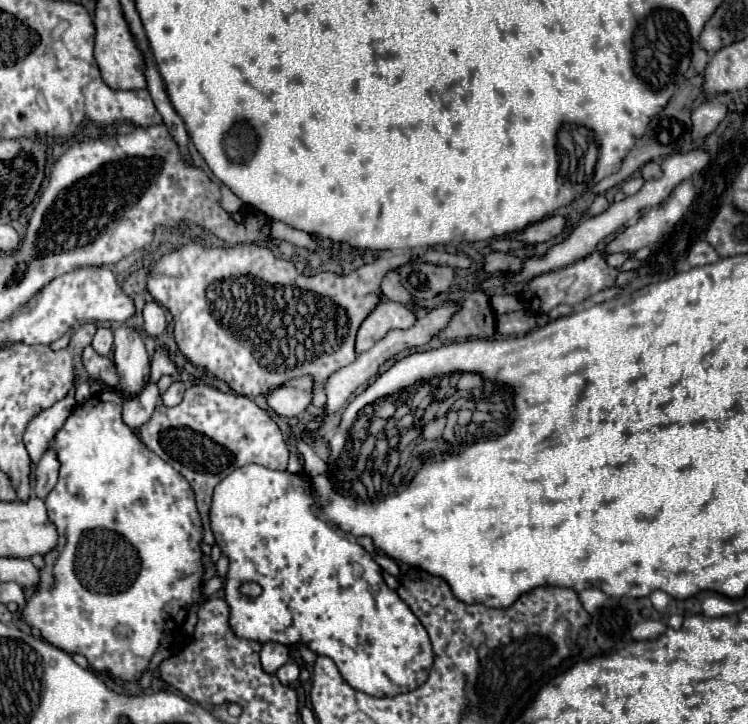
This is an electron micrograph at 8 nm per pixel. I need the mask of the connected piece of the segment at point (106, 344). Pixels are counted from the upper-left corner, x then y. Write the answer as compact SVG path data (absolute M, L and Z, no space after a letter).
M98 328L94 340L92 340L92 348L102 354L102 356L108 356L110 350L112 350L112 328Z

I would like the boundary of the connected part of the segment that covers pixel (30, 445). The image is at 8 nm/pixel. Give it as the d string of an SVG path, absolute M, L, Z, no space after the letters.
M70 394L64 400L56 402L52 408L40 412L26 428L24 444L34 464L40 462L40 456L48 450L48 444L52 444L52 436L64 426L64 420L72 414L72 408L76 406L76 398Z

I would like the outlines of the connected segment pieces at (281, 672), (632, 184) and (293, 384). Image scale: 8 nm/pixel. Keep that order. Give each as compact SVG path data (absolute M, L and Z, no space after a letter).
M286 662L284 666L280 666L280 668L276 670L278 680L284 682L284 684L290 684L290 686L300 686L298 674L300 674L300 670L298 670L298 666L296 666L294 662Z
M636 174L636 176L628 178L628 180L622 184L622 192L624 192L626 196L632 196L632 194L636 194L636 192L642 188L642 184L644 184L644 178Z
M300 376L284 382L268 394L270 408L280 416L298 416L312 402L312 376Z

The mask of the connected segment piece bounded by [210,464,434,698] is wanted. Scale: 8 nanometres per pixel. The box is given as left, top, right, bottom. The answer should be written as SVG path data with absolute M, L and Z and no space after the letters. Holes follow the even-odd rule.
M248 464L244 468L238 468L236 472L228 474L216 488L214 488L214 500L212 500L212 508L210 508L210 524L212 524L212 530L214 530L214 536L216 536L216 542L220 544L222 552L230 558L230 568L228 568L228 574L226 574L226 602L230 606L230 626L234 628L236 636L240 638L246 638L246 640L256 640L260 644L264 642L280 642L280 644L286 644L286 646L292 646L292 644L306 644L312 652L316 654L322 654L322 656L328 656L336 662L340 674L344 676L344 680L364 692L364 694L370 694L370 696L380 696L380 698L386 698L386 696L396 696L396 694L404 694L404 692L410 692L410 690L416 690L418 686L422 686L426 680L428 680L428 672L434 664L434 652L432 652L432 644L430 644L430 638L428 638L428 632L426 628L420 624L420 620L414 616L414 612L408 608L408 604L404 604L404 600L400 600L400 596L390 590L380 574L380 566L372 560L372 556L356 542L350 542L348 538L340 536L336 530L332 530L332 526L318 518L320 516L320 510L314 502L314 492L312 492L312 486L310 482L300 476L300 474L290 474L290 472L276 472L276 470L270 470L270 468L264 468L264 466L258 466L258 464ZM354 564L362 566L362 576L356 578L354 576ZM244 582L256 582L262 586L262 594L258 598L248 598L244 596L238 588L240 584Z

